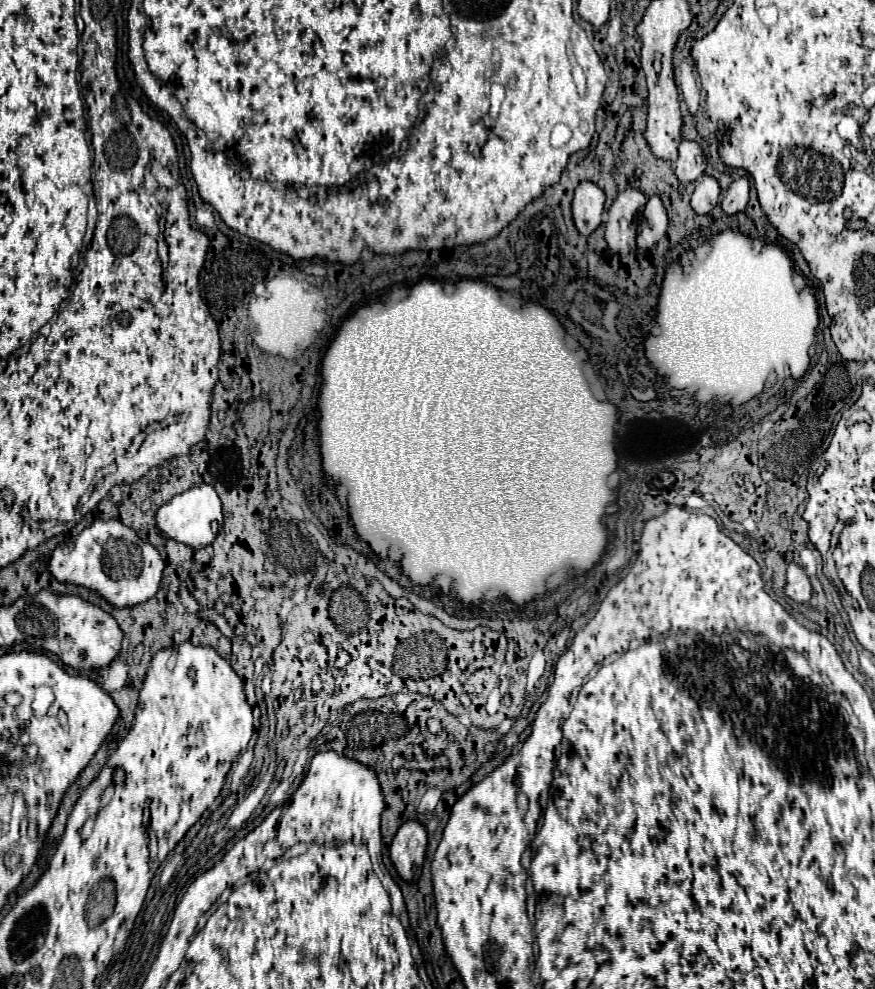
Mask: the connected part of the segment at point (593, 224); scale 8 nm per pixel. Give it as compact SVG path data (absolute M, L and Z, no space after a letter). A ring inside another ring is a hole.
M581 182L575 188L573 222L575 222L577 230L579 230L579 234L587 236L601 224L603 206L605 206L605 194L597 184Z

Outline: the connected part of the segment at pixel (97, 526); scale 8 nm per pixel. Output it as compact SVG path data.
M95 520L77 538L59 544L49 560L49 572L59 582L71 582L99 592L117 608L147 602L157 594L165 562L157 548L141 540L119 520Z

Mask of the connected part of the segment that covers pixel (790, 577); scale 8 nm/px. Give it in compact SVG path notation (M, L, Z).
M789 564L787 568L787 586L785 586L785 594L789 598L793 598L795 602L809 602L813 588L809 582L809 576L805 574L805 570L797 564Z

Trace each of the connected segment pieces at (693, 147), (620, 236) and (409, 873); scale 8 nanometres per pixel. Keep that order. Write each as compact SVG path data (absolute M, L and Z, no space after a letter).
M683 140L679 144L679 158L675 162L675 176L679 182L695 182L705 170L705 154L697 142Z
M627 188L615 198L607 212L605 224L605 240L611 252L627 254L635 248L637 216L643 210L645 202L647 202L645 194L633 188Z
M409 820L397 830L389 852L403 880L407 882L419 880L425 860L425 848L427 848L427 832L419 822Z

